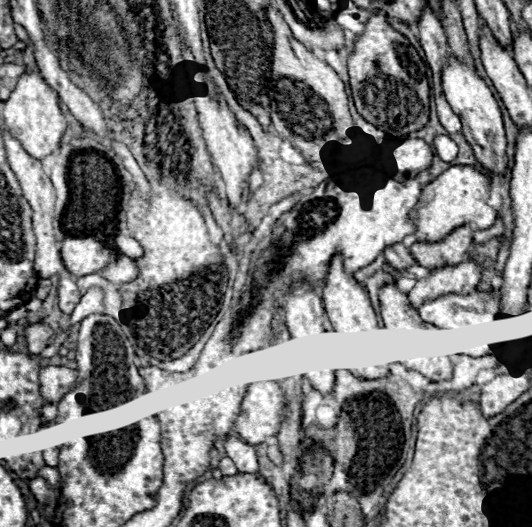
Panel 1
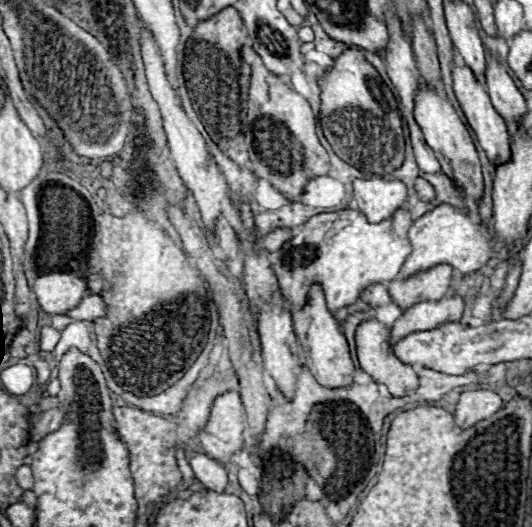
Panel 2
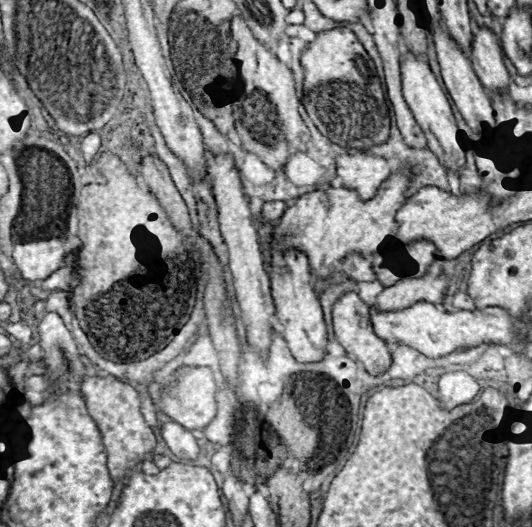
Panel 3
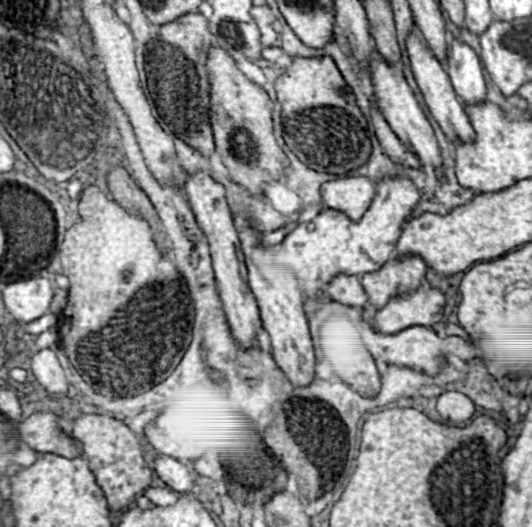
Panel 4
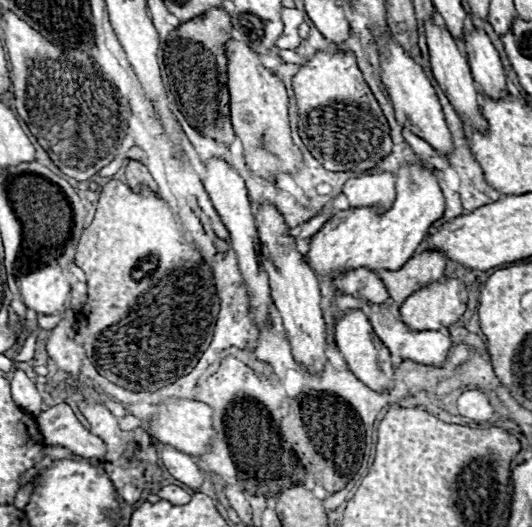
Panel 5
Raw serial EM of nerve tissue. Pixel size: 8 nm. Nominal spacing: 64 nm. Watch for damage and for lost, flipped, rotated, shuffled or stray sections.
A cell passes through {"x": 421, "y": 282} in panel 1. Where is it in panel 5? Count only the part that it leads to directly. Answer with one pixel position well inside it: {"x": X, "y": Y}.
{"x": 439, "y": 306}

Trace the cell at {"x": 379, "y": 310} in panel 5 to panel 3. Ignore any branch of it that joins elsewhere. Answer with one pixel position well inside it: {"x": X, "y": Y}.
{"x": 426, "y": 327}

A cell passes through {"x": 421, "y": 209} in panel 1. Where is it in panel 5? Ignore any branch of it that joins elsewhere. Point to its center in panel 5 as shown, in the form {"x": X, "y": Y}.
{"x": 515, "y": 228}

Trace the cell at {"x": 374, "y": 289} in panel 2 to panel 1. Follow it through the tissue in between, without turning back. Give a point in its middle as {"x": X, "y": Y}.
{"x": 399, "y": 258}

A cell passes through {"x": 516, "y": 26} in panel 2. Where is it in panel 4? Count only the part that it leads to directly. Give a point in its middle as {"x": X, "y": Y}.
{"x": 478, "y": 17}

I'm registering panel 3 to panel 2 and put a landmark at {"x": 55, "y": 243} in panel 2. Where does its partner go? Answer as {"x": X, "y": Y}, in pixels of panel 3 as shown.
{"x": 40, "y": 214}

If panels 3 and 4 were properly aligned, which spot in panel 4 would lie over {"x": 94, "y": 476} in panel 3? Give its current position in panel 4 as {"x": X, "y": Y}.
{"x": 95, "y": 518}

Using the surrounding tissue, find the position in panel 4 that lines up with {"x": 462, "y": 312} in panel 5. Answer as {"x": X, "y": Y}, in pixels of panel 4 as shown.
{"x": 442, "y": 306}

